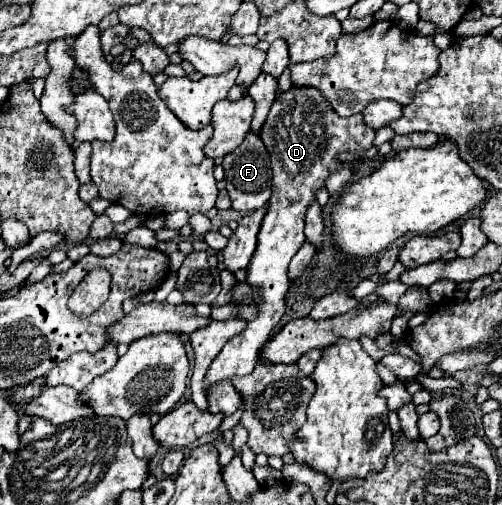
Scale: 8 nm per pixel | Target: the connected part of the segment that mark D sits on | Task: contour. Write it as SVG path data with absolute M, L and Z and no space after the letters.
M292 85L288 91L278 93L274 105L270 107L268 119L264 121L264 129L260 129L260 139L266 145L268 153L270 153L270 161L272 161L272 197L268 199L266 207L266 215L262 219L262 227L258 233L258 247L256 253L250 259L248 265L248 283L256 285L262 289L262 301L240 301L240 303L254 303L260 309L258 319L248 321L248 327L238 333L236 337L232 337L224 349L218 353L218 357L212 361L208 373L206 373L206 393L210 391L212 385L218 385L220 381L230 381L232 377L244 377L248 373L254 371L256 363L258 363L258 353L262 349L262 345L270 339L270 331L278 325L280 317L284 315L286 309L286 293L290 289L290 279L288 279L288 263L292 259L292 255L304 245L304 213L308 211L308 205L312 201L316 201L316 191L324 187L324 181L336 173L342 167L348 167L352 173L358 171L360 167L360 159L356 161L342 161L338 159L340 153L364 153L372 147L374 141L374 131L368 129L368 125L364 125L364 117L362 113L352 115L352 117L340 117L338 113L334 113L332 105L328 105L328 99L316 89L316 87L298 87Z

